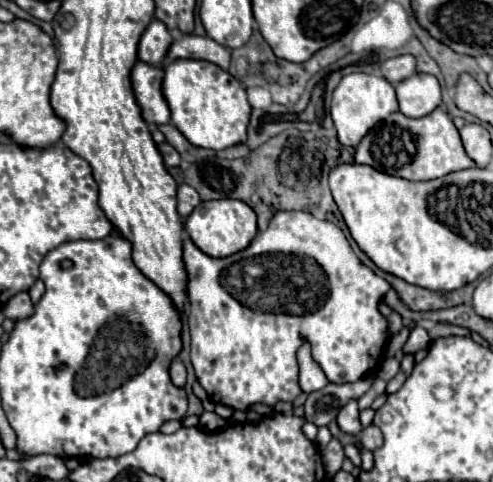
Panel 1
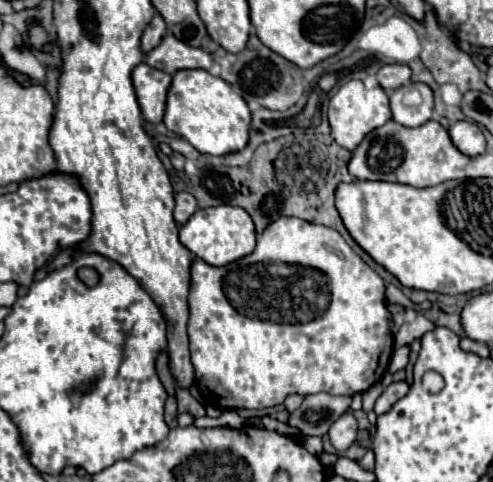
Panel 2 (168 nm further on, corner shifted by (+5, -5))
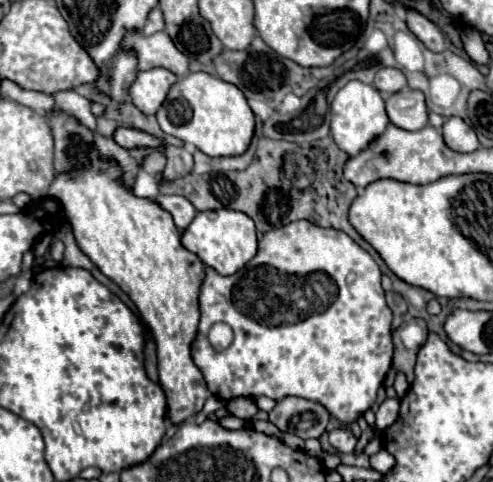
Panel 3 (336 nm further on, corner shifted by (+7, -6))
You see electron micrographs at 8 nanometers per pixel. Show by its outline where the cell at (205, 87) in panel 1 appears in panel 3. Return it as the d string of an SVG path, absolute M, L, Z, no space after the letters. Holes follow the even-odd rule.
M188 73L172 87L156 113L156 119L166 135L174 135L184 143L192 143L210 157L242 155L254 135L254 115L246 103L244 93L214 75Z

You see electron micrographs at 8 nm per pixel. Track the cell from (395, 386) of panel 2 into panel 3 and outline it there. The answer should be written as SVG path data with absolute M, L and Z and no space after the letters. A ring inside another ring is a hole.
M388 397L382 401L382 405L376 411L376 437L380 437L382 431L396 421L398 407L400 407L400 399L396 399L396 397L392 397L392 399Z

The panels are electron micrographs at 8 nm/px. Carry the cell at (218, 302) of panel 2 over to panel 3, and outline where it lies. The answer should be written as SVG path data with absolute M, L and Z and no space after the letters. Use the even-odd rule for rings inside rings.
M294 221L294 223L288 223L288 225L280 227L280 229L272 229L272 231L264 233L264 235L260 237L260 241L258 241L258 255L256 255L248 265L244 265L240 271L236 271L236 275L228 275L228 277L226 277L226 275L218 275L212 267L204 267L204 273L206 273L206 275L204 275L204 281L202 281L202 285L200 285L200 297L198 297L200 323L198 323L196 339L194 339L194 343L192 343L192 359L194 359L196 367L202 371L204 381L206 381L206 385L208 385L208 389L210 389L212 395L216 395L216 397L222 399L222 401L230 401L230 399L236 399L236 397L262 397L262 395L266 395L266 397L278 401L278 399L296 395L296 397L304 397L304 399L322 403L322 405L332 413L332 417L336 417L342 425L348 425L348 423L356 421L360 413L364 413L366 409L372 407L372 403L376 401L378 389L380 389L380 385L382 385L382 381L384 381L384 377L386 377L386 373L388 373L388 369L390 369L390 365L392 365L392 351L394 351L394 345L392 345L392 327L390 327L390 325L392 325L392 311L388 309L386 299L384 299L384 289L380 287L380 277L382 277L382 273L380 273L376 261L374 261L360 245L356 245L344 231L324 229L324 227L318 227L318 225L314 225L314 223L310 223L310 221ZM252 285L254 285L254 287L260 287L260 299L262 299L262 303L264 303L264 295L270 295L268 299L270 299L272 305L274 305L274 295L276 295L276 293L292 295L292 299L288 299L288 311L292 311L292 319L284 319L284 321L278 319L278 321L274 321L274 319L268 317L268 307L266 307L266 315L264 315L264 317L262 317L262 307L260 307L260 309L258 309L258 307L256 307L256 309L252 307L250 315L244 313L246 309L236 307L232 295L236 295L236 291L240 293L240 297L246 295L246 293L252 295ZM218 321L228 323L228 325L232 327L232 331L234 331L234 343L232 343L226 351L214 351L214 347L212 347L210 341L208 341L208 331L210 331L210 327L212 327L214 323L218 323Z

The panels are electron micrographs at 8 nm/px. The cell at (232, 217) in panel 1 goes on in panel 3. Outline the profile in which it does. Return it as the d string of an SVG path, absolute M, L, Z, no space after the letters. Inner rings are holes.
M202 211L196 213L194 221L182 231L182 245L220 275L232 275L256 255L256 229L252 219L242 211Z

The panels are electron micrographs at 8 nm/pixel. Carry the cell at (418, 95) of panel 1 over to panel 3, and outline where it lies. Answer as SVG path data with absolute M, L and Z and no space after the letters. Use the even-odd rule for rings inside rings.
M414 89L394 93L386 101L386 113L396 127L406 129L406 131L418 131L418 129L426 127L426 123L428 123L428 107L424 101L424 93L414 91ZM398 97L410 97L414 103L406 109L398 109Z

